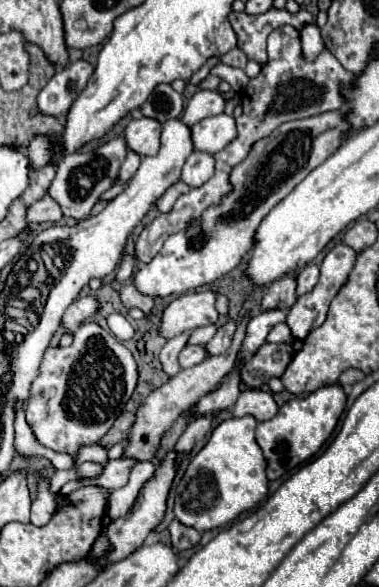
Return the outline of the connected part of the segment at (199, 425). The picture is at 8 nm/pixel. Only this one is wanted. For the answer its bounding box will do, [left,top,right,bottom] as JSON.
[174,417,212,465]

